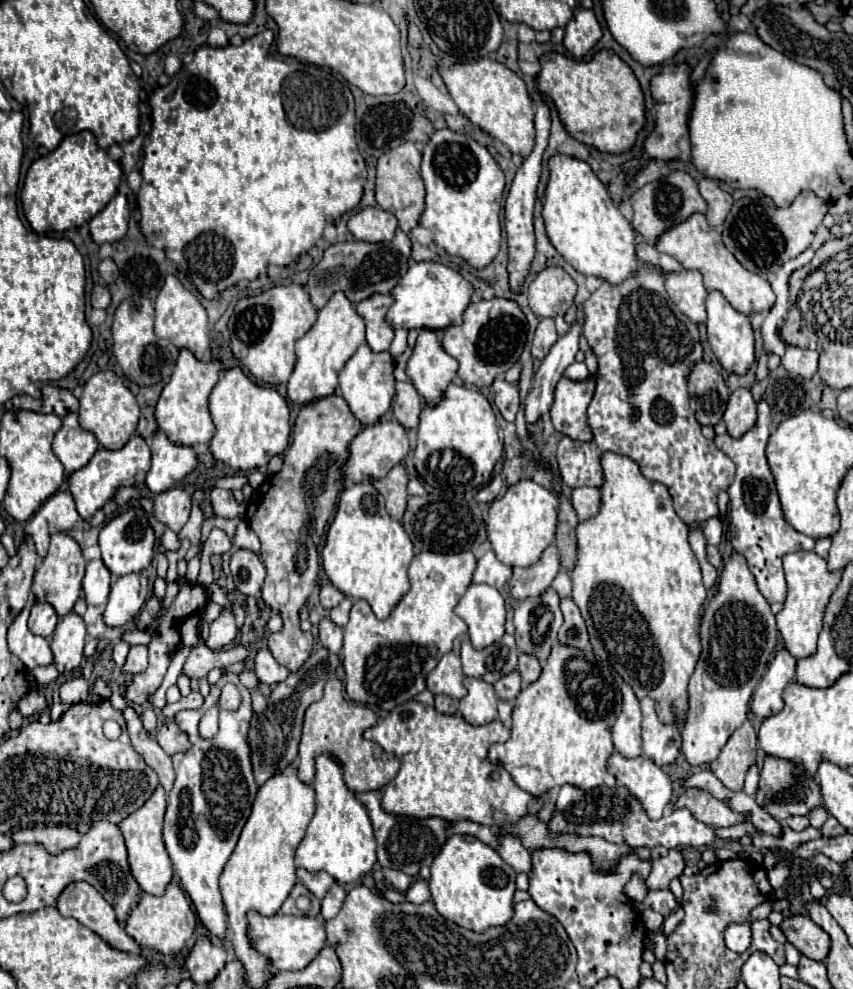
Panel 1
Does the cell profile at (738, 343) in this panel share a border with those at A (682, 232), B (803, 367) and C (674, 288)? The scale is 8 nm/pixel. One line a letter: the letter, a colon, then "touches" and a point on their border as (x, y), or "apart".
A: touches (729, 302)
B: apart
C: touches (705, 307)

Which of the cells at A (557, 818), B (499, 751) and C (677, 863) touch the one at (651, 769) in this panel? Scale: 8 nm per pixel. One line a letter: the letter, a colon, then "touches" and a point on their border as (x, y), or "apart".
A: touches (641, 802)
B: touches (609, 770)
C: apart

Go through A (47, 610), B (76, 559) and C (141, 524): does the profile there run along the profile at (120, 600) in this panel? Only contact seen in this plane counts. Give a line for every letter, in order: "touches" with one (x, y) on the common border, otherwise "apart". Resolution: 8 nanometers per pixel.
A: apart
B: apart
C: touches (130, 573)

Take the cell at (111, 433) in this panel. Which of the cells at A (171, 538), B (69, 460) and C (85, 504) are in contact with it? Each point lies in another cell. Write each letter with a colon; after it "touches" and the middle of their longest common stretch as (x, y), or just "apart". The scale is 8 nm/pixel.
A: apart
B: touches (87, 430)
C: touches (120, 447)

